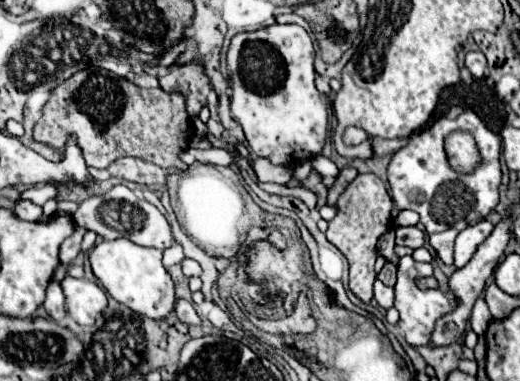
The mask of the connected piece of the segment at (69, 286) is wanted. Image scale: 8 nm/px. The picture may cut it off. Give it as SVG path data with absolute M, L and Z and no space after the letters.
M67 275L59 285L65 293L67 315L79 325L93 325L97 315L107 307L105 291L85 277L75 279Z

